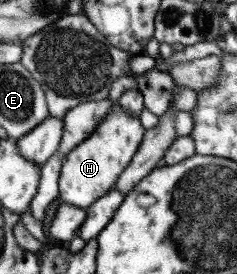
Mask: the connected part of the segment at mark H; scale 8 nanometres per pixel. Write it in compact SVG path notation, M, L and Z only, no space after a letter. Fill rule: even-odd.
M116 102L109 106L107 115L100 119L95 129L83 141L67 152L60 165L58 201L74 208L89 207L106 194L116 183L124 167L138 150L144 132L138 118Z

